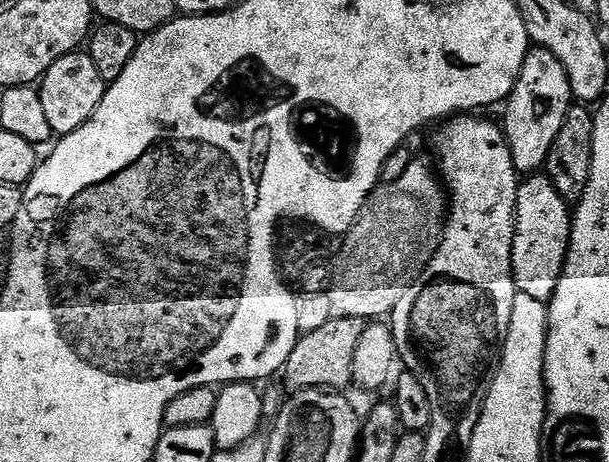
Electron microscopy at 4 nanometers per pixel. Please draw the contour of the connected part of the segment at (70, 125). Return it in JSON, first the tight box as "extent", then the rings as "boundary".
{"extent":[37,49,108,137],"boundary":[[[80,49],[61,57],[61,61],[53,61],[37,87],[52,136],[62,137],[84,127],[89,117],[97,113],[97,105],[101,105],[108,86],[86,50]]]}

